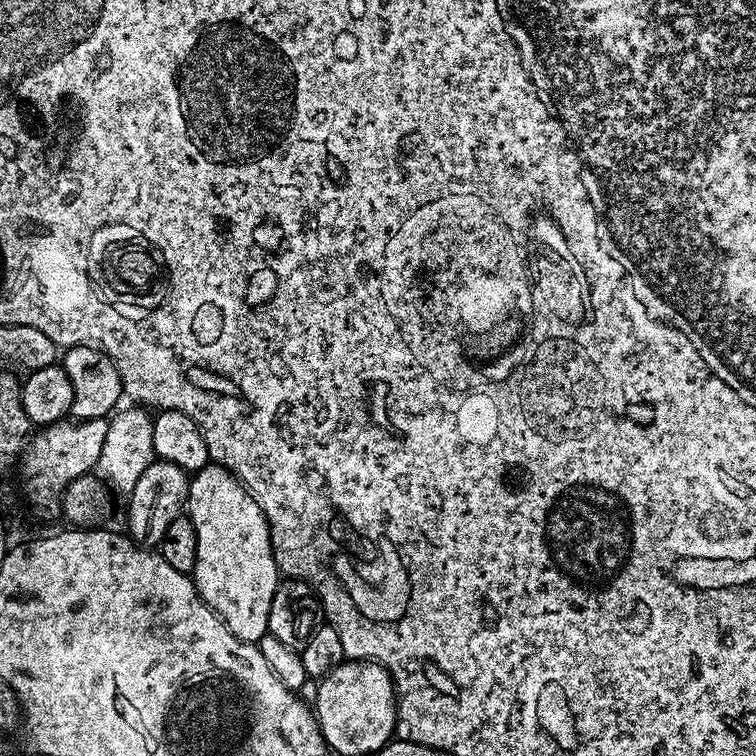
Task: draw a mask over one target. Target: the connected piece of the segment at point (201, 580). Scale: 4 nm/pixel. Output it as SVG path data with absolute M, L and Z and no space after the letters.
M209 462L189 479L186 515L197 534L197 562L194 571L196 589L238 639L257 645L268 634L270 602L276 593L276 585L282 580L282 573L272 557L272 539L267 518L238 477L215 462Z

